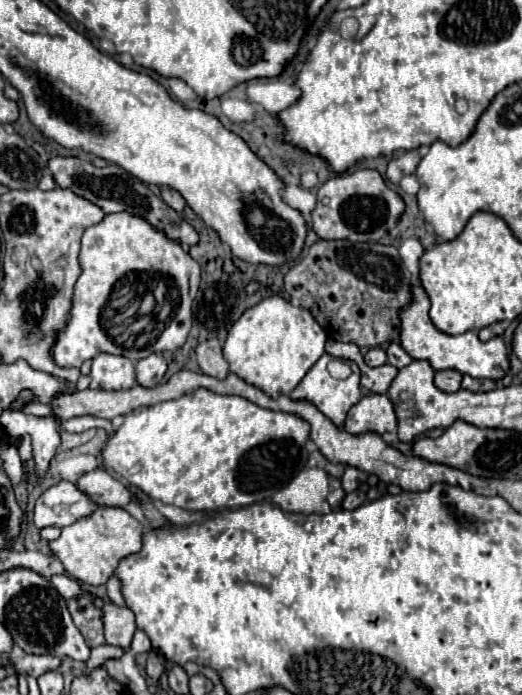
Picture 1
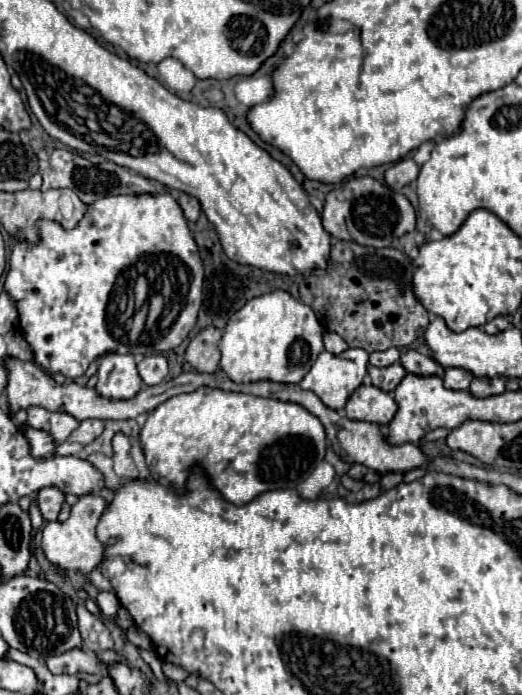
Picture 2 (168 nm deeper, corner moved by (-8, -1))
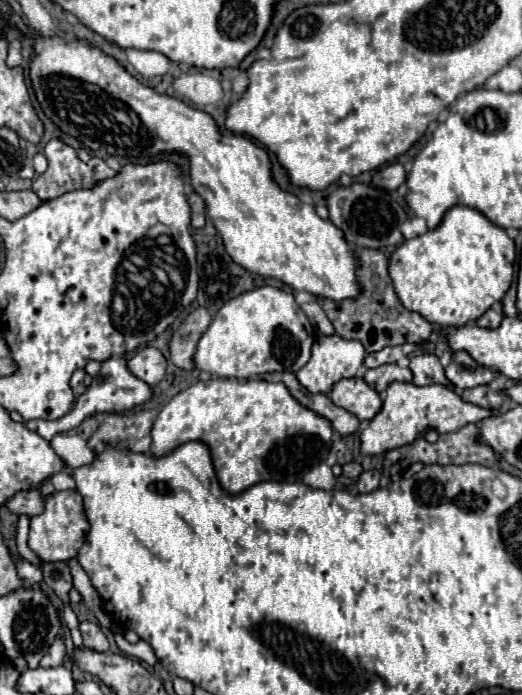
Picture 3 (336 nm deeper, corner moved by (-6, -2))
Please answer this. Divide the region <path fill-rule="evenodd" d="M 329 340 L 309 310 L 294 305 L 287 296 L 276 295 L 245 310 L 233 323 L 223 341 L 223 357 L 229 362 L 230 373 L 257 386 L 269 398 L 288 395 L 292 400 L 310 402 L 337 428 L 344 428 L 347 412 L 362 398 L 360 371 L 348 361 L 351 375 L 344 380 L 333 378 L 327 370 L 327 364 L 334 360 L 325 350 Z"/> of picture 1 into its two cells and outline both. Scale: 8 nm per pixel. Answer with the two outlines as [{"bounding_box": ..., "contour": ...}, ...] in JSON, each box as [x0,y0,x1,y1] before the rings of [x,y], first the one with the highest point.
[{"bounding_box":[223,295,330,398],"contour":[[[276,295],[261,300],[253,308],[245,310],[237,322],[233,323],[223,341],[223,357],[229,362],[230,373],[245,380],[248,384],[263,390],[269,398],[288,395],[305,378],[310,367],[326,353],[325,345],[330,340],[327,331],[321,328],[313,314],[302,306],[294,305],[287,296]]]},{"bounding_box":[288,354,362,428],"contour":[[[322,354],[321,358],[314,363],[314,366],[310,367],[305,378],[298,383],[297,388],[288,394],[289,398],[296,401],[306,401],[317,407],[317,410],[321,411],[326,418],[329,418],[337,428],[344,428],[345,420],[347,418],[347,412],[350,408],[353,408],[357,402],[362,398],[362,387],[360,385],[360,371],[359,367],[354,364],[353,361],[348,361],[349,367],[351,367],[351,375],[346,379],[333,378],[329,374],[327,367],[329,362],[334,360],[330,354]]]}]

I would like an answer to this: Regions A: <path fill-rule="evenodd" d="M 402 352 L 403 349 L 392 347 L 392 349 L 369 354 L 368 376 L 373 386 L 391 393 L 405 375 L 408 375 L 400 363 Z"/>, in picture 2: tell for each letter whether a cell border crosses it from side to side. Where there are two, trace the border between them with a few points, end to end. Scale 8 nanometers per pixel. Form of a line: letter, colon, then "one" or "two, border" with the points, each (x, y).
A: two, border (399, 362), (393, 362), (386, 366), (369, 365)

